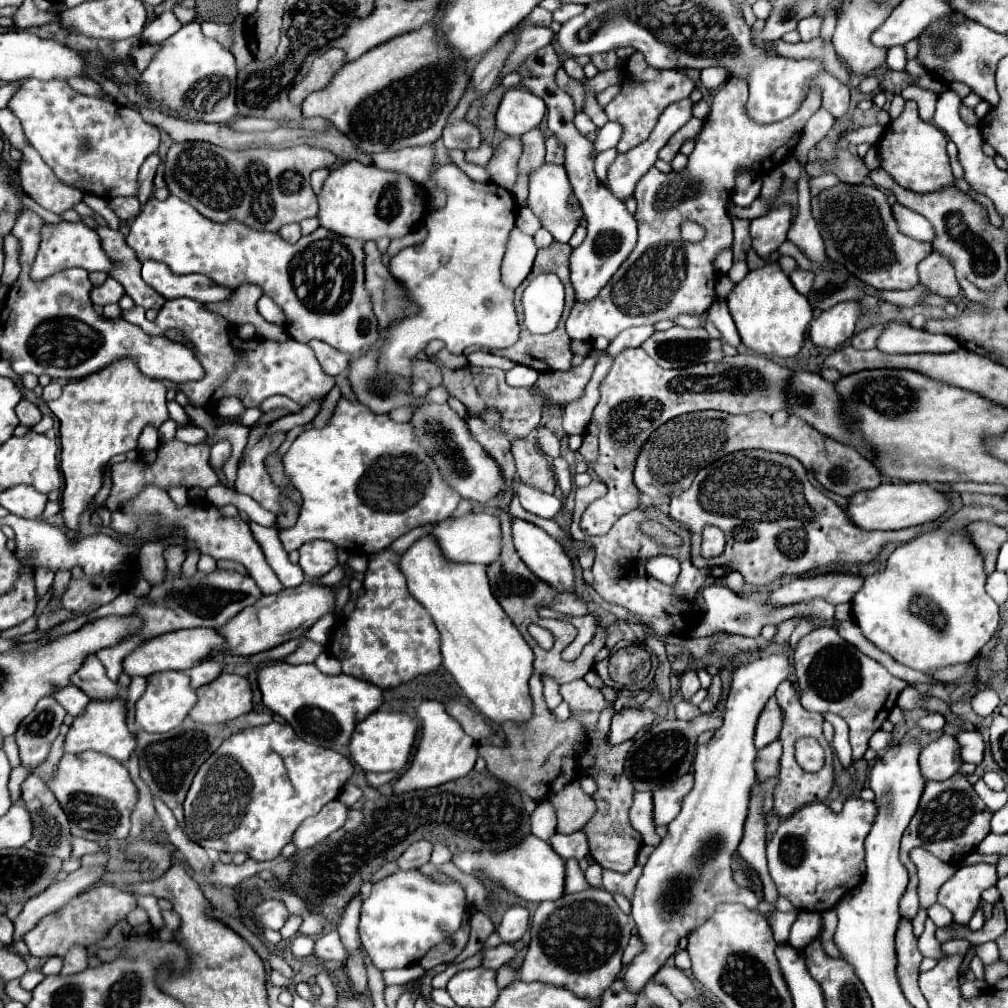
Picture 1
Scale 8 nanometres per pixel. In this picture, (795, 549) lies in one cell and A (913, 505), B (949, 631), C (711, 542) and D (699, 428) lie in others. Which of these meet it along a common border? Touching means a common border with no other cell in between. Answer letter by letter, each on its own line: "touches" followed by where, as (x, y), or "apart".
A: touches (876, 529)
B: touches (909, 540)
C: touches (721, 533)
D: touches (776, 452)

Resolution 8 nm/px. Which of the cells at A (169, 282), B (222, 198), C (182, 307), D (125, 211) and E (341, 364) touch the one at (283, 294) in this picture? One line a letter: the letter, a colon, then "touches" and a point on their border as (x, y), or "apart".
A: touches (187, 273)
B: touches (220, 222)
C: touches (299, 340)
D: touches (138, 213)
E: touches (331, 346)

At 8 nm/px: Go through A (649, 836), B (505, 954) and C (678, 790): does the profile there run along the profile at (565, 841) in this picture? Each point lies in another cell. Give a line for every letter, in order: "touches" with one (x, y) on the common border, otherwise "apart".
A: apart
B: apart
C: apart

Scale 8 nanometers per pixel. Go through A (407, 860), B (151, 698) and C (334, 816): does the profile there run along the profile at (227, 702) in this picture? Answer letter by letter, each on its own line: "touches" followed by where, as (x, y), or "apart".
A: apart
B: touches (195, 704)
C: apart

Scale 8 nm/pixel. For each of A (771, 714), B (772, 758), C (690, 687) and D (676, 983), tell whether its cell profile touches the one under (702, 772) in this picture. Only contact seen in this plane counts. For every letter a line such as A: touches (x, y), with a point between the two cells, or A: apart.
A: touches (757, 720)
B: touches (754, 766)
C: apart
D: touches (658, 969)

